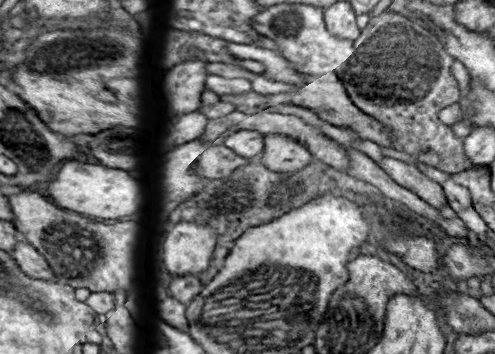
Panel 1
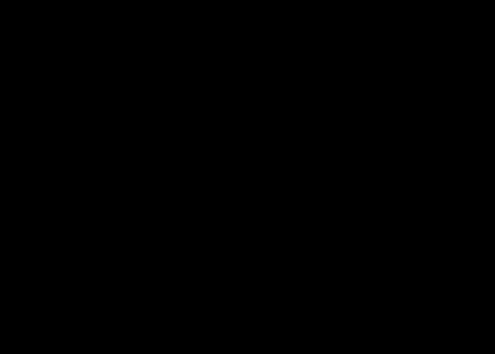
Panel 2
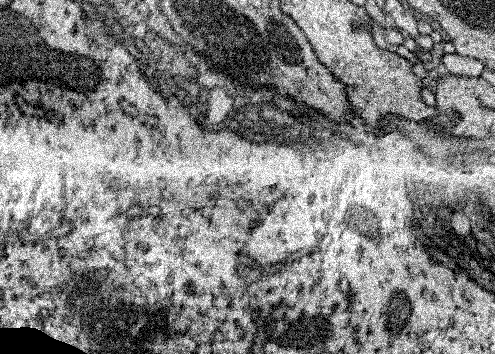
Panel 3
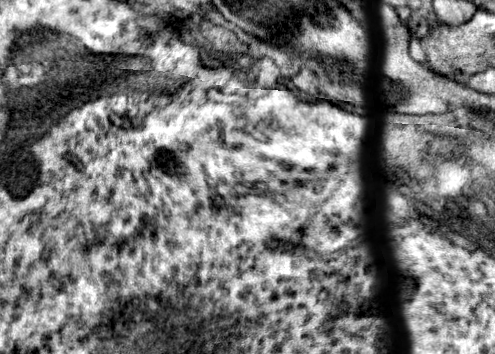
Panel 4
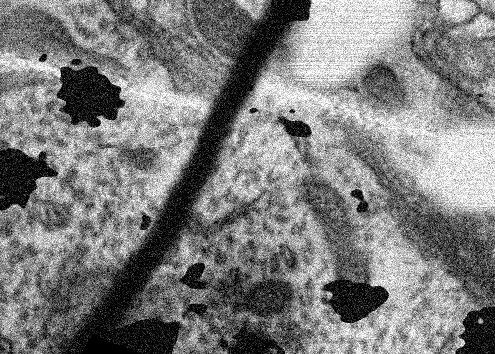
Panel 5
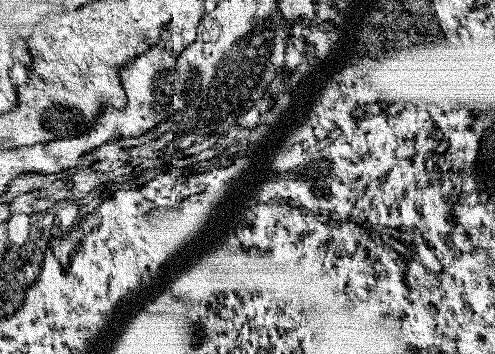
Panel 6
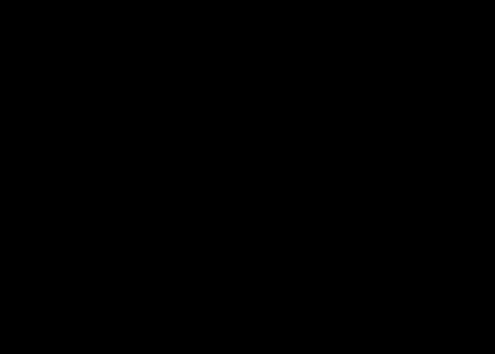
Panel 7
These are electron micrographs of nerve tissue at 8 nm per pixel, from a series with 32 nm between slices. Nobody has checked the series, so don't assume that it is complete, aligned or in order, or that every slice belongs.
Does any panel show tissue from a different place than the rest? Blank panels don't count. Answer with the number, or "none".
1

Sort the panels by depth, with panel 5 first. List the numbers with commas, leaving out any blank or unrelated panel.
5, 4, 3, 6

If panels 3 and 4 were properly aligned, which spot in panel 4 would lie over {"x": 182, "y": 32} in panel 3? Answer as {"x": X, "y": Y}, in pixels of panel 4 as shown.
{"x": 232, "y": 18}

